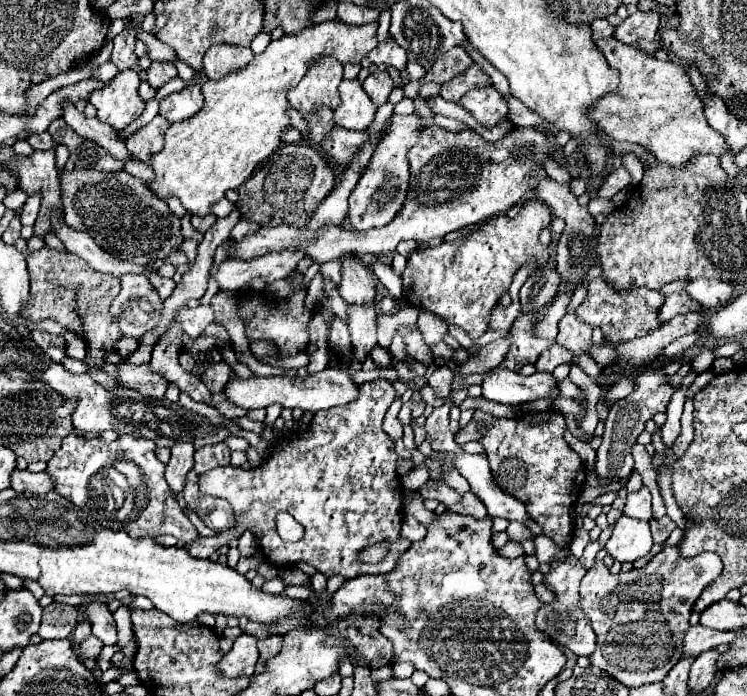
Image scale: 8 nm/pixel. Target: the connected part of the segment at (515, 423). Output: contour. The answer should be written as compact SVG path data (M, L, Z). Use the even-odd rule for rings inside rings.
M474 410L474 418L472 422L462 428L456 434L456 442L458 444L466 444L466 442L480 442L486 448L488 460L490 460L490 468L494 474L496 484L510 496L518 498L520 502L524 502L526 512L530 512L530 518L540 524L542 534L546 534L548 538L554 540L554 544L558 548L570 548L572 542L572 532L574 532L574 522L570 516L570 508L574 506L578 494L582 492L586 480L586 468L584 462L580 460L580 456L564 442L564 430L566 430L566 422L564 416L556 410L548 410L548 412L536 412L536 414L524 414L516 420L498 420L482 410ZM476 424L486 424L488 430L478 430Z

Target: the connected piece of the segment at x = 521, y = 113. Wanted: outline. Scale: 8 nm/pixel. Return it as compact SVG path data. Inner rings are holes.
M508 96L506 98L508 102L508 108L510 108L510 120L516 124L516 126L534 126L534 128L543 127L545 125L544 119L538 114L526 110L526 106L522 106L522 102L514 96Z

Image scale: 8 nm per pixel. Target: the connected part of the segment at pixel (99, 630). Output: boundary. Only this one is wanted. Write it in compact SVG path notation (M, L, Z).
M92 598L92 602L86 604L86 612L88 612L88 620L92 624L92 634L96 638L100 638L104 644L114 646L118 642L116 622L114 622L112 614L106 610L106 604L98 602L98 598Z

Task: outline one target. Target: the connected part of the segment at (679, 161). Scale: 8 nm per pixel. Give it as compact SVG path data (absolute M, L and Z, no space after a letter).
M616 38L598 40L596 46L602 50L608 66L620 74L618 88L604 94L592 110L588 110L588 118L598 130L614 140L644 146L658 158L658 162L670 166L684 166L698 152L714 156L730 152L724 138L708 126L702 102L694 92L690 76L680 64L660 62L652 54L640 52L634 46L622 46Z

